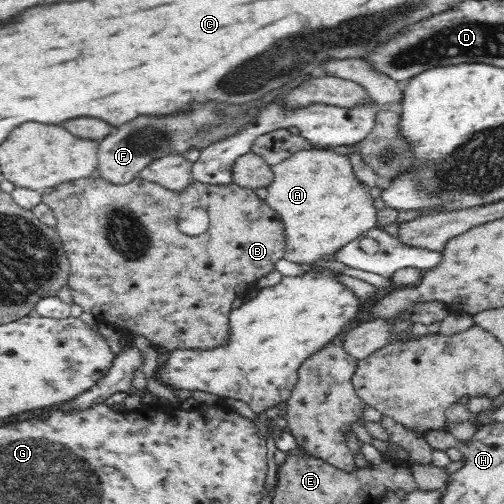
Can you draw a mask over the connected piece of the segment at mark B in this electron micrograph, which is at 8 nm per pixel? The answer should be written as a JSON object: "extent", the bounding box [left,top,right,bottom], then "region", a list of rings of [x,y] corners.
{"extent":[41,176,285,353],"region":[[[138,176],[123,185],[110,184],[104,181],[102,177],[97,179],[88,177],[59,184],[50,193],[41,193],[41,203],[46,204],[58,219],[55,229],[69,260],[70,272],[67,284],[71,288],[71,295],[75,304],[82,306],[83,312],[93,314],[99,321],[110,324],[122,333],[133,335],[139,331],[140,335],[147,338],[154,347],[164,348],[168,353],[174,352],[174,350],[186,350],[186,348],[198,348],[198,350],[218,348],[220,344],[224,344],[224,340],[228,340],[228,324],[230,324],[228,312],[232,310],[232,302],[242,298],[244,292],[250,290],[250,286],[256,284],[260,278],[273,272],[276,263],[280,259],[284,259],[285,255],[284,223],[281,222],[280,215],[268,207],[264,199],[254,193],[254,189],[238,186],[234,182],[230,184],[204,184],[192,180],[188,190],[192,190],[192,198],[190,198],[192,207],[200,208],[208,214],[210,228],[205,233],[198,235],[184,234],[177,225],[178,214],[181,212],[180,206],[186,204],[186,200],[188,200],[186,189],[182,191],[168,190],[161,184],[140,179]]]}

